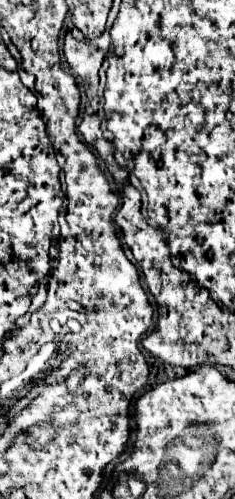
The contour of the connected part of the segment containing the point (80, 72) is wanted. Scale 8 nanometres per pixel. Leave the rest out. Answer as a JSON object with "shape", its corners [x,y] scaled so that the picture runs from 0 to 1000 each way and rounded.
{"shape":[[[298,68],[272,76],[272,112],[306,136],[306,148],[349,160],[349,168],[417,172],[421,140],[447,106],[409,92],[374,92],[315,80]]]}

